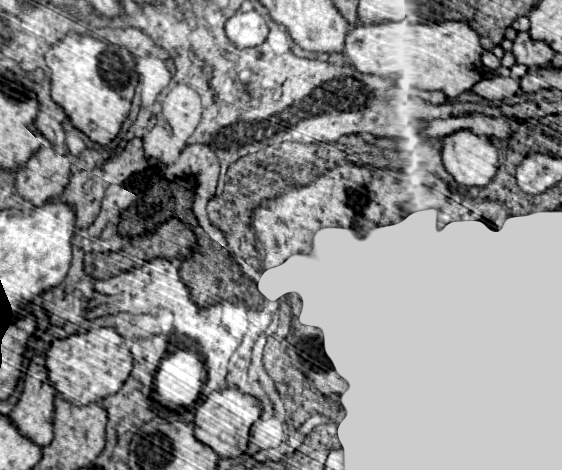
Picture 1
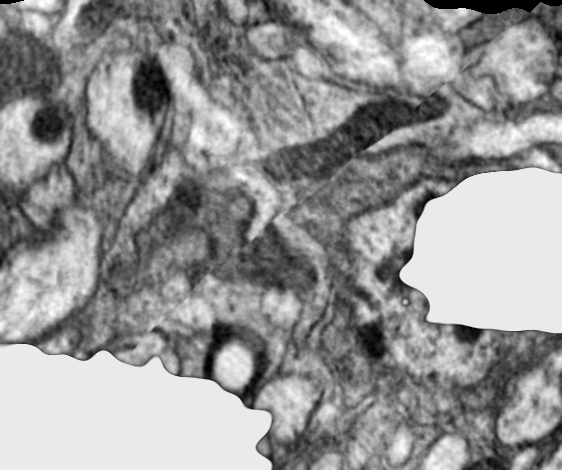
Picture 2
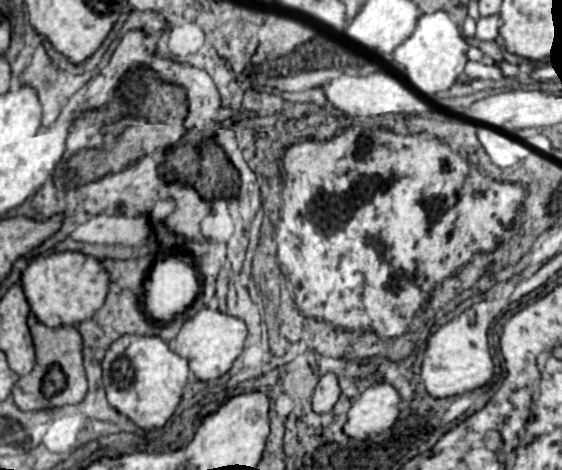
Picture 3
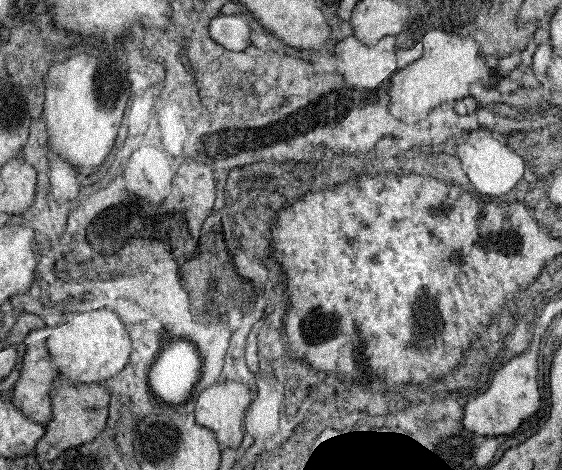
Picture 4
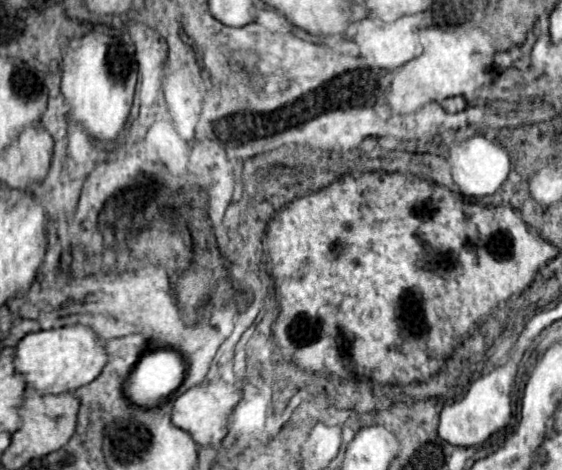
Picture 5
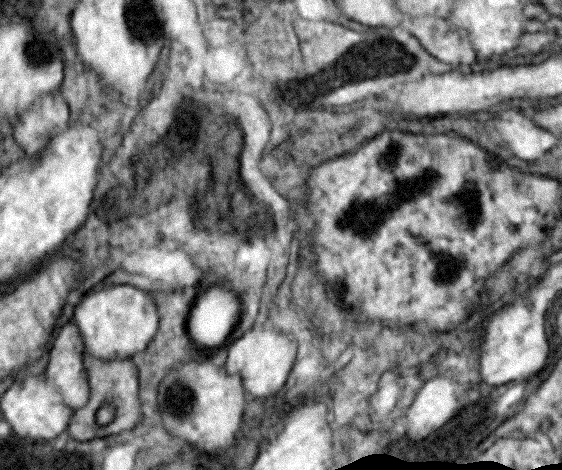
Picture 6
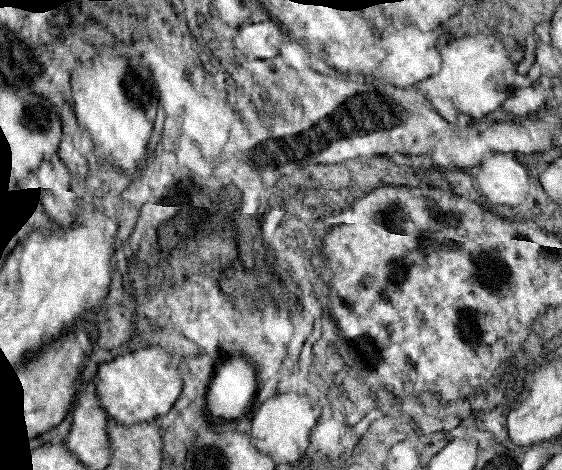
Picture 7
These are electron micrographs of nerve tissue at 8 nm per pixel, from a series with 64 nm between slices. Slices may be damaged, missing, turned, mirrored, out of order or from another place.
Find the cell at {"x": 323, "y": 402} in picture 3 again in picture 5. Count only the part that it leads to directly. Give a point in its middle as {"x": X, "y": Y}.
{"x": 323, "y": 444}

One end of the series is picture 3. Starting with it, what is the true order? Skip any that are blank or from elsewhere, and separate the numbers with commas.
3, 6, 2, 7, 1, 5, 4

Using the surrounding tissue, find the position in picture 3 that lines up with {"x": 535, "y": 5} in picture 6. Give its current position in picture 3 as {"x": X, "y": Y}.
{"x": 470, "y": 48}

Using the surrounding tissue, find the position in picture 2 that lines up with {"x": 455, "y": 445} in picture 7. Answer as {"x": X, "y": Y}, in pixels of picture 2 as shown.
{"x": 444, "y": 441}

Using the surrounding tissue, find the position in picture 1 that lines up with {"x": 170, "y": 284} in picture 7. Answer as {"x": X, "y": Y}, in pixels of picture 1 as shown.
{"x": 130, "y": 262}

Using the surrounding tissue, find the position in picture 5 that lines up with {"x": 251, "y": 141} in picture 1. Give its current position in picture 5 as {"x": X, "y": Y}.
{"x": 264, "y": 136}

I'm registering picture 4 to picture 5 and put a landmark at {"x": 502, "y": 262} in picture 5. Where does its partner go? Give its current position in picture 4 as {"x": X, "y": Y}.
{"x": 510, "y": 257}

